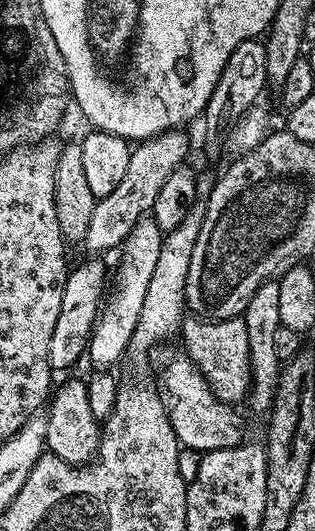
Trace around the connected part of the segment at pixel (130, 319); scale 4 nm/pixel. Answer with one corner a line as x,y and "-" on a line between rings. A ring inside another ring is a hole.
145,216
138,220
120,245
120,268
116,278
116,286
103,305
101,314
95,321
94,332
87,345
87,357
93,371
109,371
114,364
129,351
132,334
139,322
140,311
143,310
145,293
152,282
153,271
156,270
160,256
160,246
164,233
159,229
153,217

